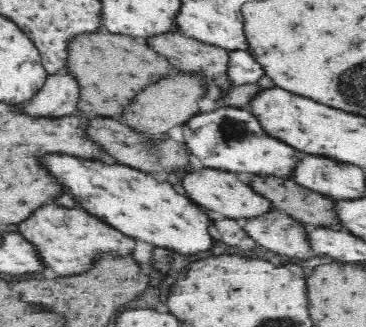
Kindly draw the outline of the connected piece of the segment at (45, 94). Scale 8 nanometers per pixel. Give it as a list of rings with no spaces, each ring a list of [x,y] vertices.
[[[69,72],[55,74],[47,78],[45,86],[37,92],[37,98],[29,104],[29,110],[37,110],[37,114],[71,114],[77,110],[79,96],[81,96],[81,88],[75,76],[71,76]]]

